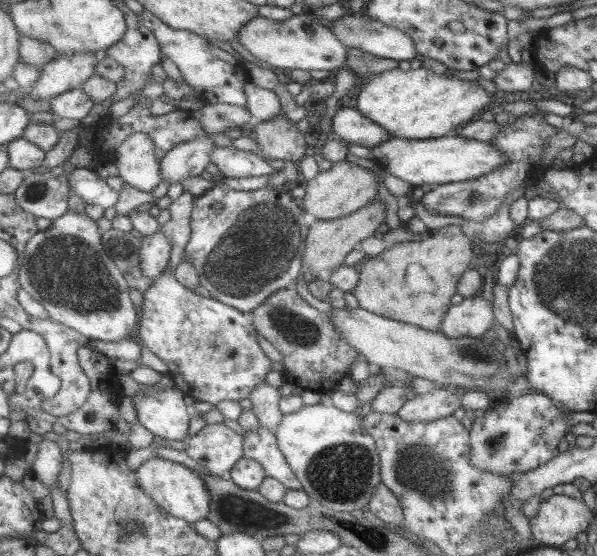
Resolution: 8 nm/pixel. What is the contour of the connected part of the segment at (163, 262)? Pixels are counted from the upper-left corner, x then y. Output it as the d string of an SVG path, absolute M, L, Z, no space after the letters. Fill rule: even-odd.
M162 232L150 237L143 238L142 250L142 275L152 279L161 277L170 266L170 256L172 256L172 239L168 239Z

